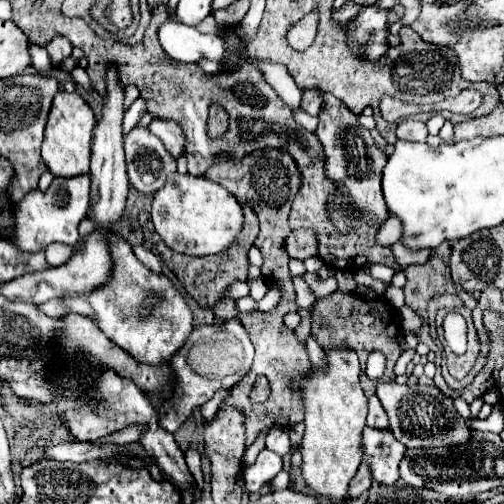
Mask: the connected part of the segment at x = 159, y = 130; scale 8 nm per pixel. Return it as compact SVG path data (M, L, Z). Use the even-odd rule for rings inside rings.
M155 118L151 124L149 124L149 130L159 136L159 140L163 142L165 150L175 158L179 160L181 156L185 156L185 130L183 126L179 126L177 122L167 122L167 120L159 120Z

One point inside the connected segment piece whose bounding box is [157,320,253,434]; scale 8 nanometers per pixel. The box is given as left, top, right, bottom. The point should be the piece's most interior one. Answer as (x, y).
(214, 356)

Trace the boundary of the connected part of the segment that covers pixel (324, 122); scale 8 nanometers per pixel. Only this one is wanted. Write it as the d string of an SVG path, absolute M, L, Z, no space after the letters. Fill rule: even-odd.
M327 96L319 112L319 126L315 134L325 152L325 172L327 180L333 184L333 196L345 200L345 202L329 200L327 204L329 220L341 234L349 234L361 224L381 228L389 218L381 194L381 176L383 166L387 164L387 154L375 146L369 130L365 130L359 124L357 114L351 114L351 110L347 110L347 106L335 96Z

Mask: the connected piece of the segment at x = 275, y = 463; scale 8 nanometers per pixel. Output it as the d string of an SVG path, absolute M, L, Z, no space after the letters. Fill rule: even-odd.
M263 450L263 452L257 456L255 464L243 470L243 480L245 480L247 492L249 492L249 494L259 492L259 488L261 488L263 484L267 484L269 480L273 480L273 478L279 474L281 464L283 464L283 462L281 462L281 456L277 456L277 454L271 452L271 450Z

